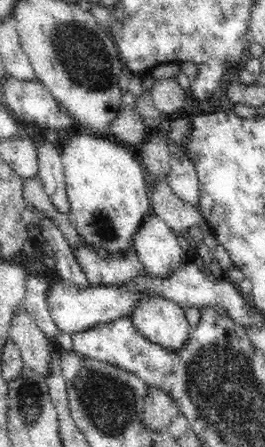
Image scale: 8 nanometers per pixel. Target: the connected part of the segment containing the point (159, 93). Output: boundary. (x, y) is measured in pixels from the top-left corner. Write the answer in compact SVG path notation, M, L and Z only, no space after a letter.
M174 78L155 81L150 90L154 106L161 111L163 115L173 116L167 117L167 119L175 119L176 115L173 115L173 113L179 109L183 109L183 105L185 105L189 99L187 91L183 90Z

